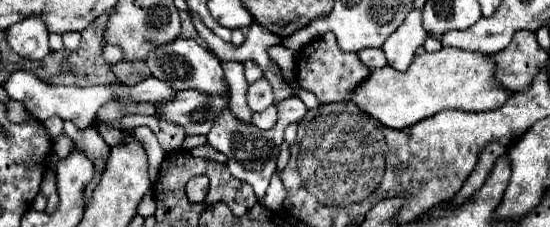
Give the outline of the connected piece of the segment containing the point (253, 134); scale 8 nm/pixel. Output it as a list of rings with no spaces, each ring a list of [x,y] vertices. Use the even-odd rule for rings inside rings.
[[[288,97],[284,101],[278,103],[278,121],[274,125],[274,129],[262,131],[252,123],[244,123],[240,119],[236,119],[236,115],[230,111],[230,107],[222,109],[208,133],[208,143],[212,147],[216,147],[218,151],[222,151],[224,155],[228,155],[228,169],[234,177],[250,183],[258,195],[258,199],[264,197],[264,191],[268,189],[268,183],[274,175],[274,161],[280,153],[280,145],[282,145],[282,133],[290,123],[300,123],[304,119],[304,115],[308,113],[306,105],[298,99],[298,97]]]

